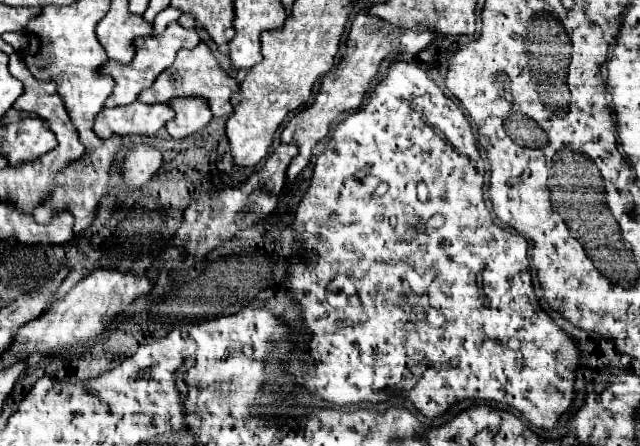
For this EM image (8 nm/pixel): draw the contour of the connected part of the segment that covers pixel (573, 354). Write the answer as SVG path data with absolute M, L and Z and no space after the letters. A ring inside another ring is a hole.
M395 61L387 73L387 77L373 89L373 97L371 101L365 103L363 109L359 109L355 115L349 115L345 121L341 121L327 145L327 149L317 157L315 167L313 167L313 175L311 175L311 185L305 193L305 197L301 199L297 213L295 213L295 233L297 233L297 243L293 245L293 251L303 251L301 255L305 255L305 251L309 251L309 255L313 255L312 263L304 263L300 261L291 266L292 275L289 278L287 287L293 293L293 299L301 305L301 331L307 337L307 357L301 361L297 359L289 359L287 371L295 377L297 383L305 385L313 395L317 395L319 399L325 399L333 405L357 405L357 403L379 403L379 401L387 401L391 391L391 387L409 387L409 391L402 393L425 417L435 419L439 415L443 415L449 405L453 405L455 401L461 399L483 399L483 401L501 401L507 403L511 407L515 407L517 411L521 411L523 417L527 417L527 421L539 429L553 429L557 419L561 417L561 413L565 413L573 401L573 381L575 381L575 367L579 361L579 351L575 347L575 343L569 339L569 335L565 331L561 331L547 313L543 313L539 309L537 297L533 293L533 283L531 283L531 273L529 273L529 261L527 261L527 241L523 235L511 233L511 231L503 231L499 225L493 223L491 219L491 211L487 209L485 201L483 201L483 159L479 155L477 149L477 141L473 137L471 125L463 113L463 109L449 99L447 95L441 93L441 89L427 77L427 73L417 65L417 63L405 63L405 61ZM422 288L428 291L428 297L418 299L415 304L413 295L419 295L424 291L413 291L412 289ZM424 305L431 305L435 311L439 311L445 319L443 325L439 327L431 327L427 325L427 321L417 321L417 313L423 313Z

